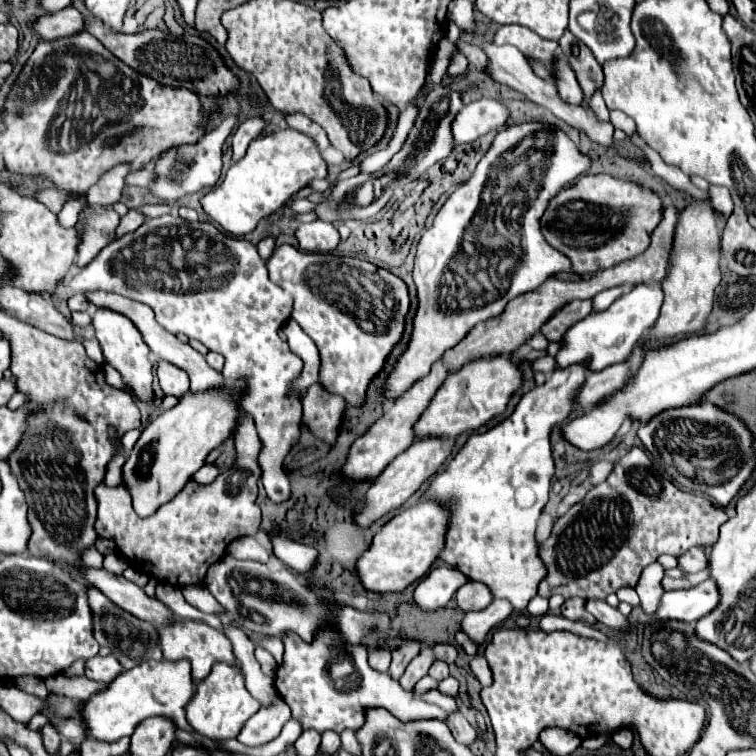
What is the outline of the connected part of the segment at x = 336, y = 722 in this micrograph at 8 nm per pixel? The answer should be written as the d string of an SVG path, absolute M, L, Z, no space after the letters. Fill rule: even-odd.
M319 631L313 643L303 643L297 635L287 633L283 637L285 645L285 663L277 669L275 687L279 695L287 701L293 711L293 719L297 719L305 729L335 731L341 733L345 729L357 731L365 723L365 709L371 707L385 707L393 713L399 721L419 721L437 717L441 721L449 719L449 713L437 705L431 705L423 699L413 697L413 693L405 691L399 681L393 681L387 673L373 671L367 663L365 647L349 647L343 643L343 637L337 631ZM339 655L347 655L355 675L351 681L339 681L331 677L331 667L339 661Z

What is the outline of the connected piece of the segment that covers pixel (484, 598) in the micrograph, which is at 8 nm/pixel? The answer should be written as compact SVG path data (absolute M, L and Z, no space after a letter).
M467 581L459 591L457 591L457 601L463 611L479 611L485 609L491 603L491 593L485 585L477 581Z

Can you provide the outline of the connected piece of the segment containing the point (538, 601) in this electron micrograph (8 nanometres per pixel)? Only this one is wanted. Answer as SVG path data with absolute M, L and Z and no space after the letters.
M535 595L535 597L529 601L527 611L529 611L531 615L535 615L535 617L545 615L545 613L549 611L549 599L545 599L545 597L541 597L541 595Z

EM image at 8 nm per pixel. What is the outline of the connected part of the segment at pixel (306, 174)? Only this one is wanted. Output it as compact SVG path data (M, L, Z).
M291 127L279 129L255 139L245 157L233 163L225 179L201 199L201 205L225 231L231 231L231 235L245 235L251 233L267 213L283 207L291 195L307 185L309 179L323 179L325 175L325 161L315 143Z

